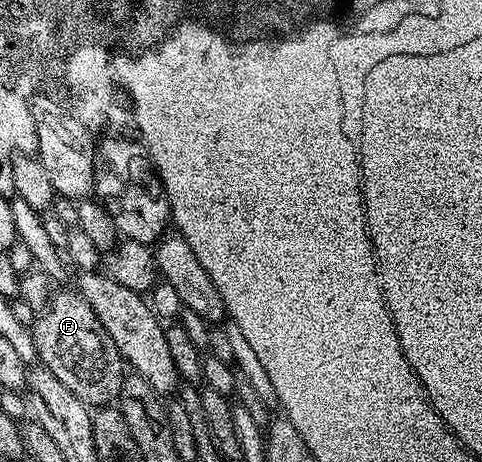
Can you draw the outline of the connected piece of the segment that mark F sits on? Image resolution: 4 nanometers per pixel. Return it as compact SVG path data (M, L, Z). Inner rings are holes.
M72 290L55 293L30 329L36 357L43 369L52 372L81 403L98 410L113 405L121 397L126 364L110 334L81 294Z

